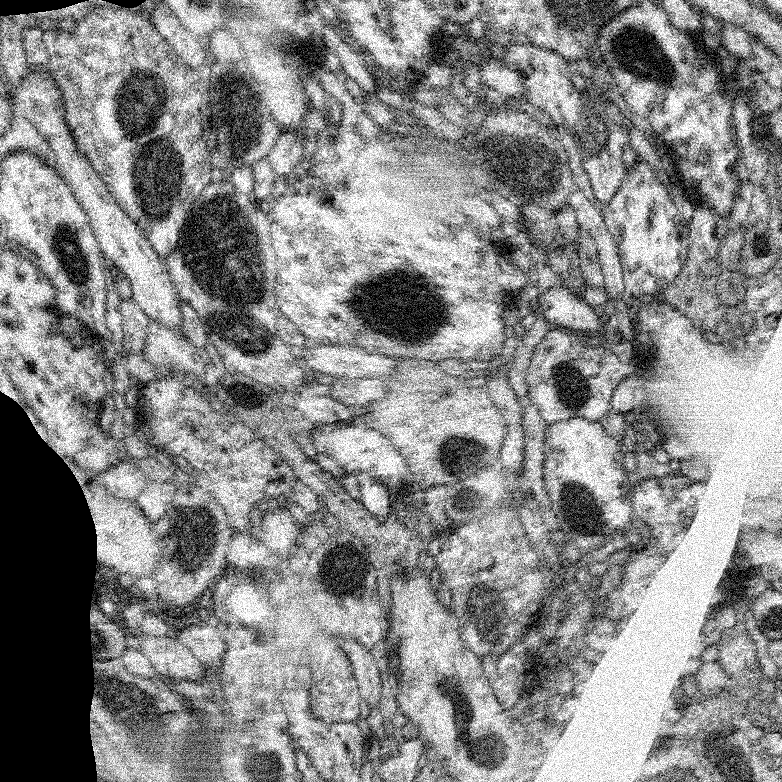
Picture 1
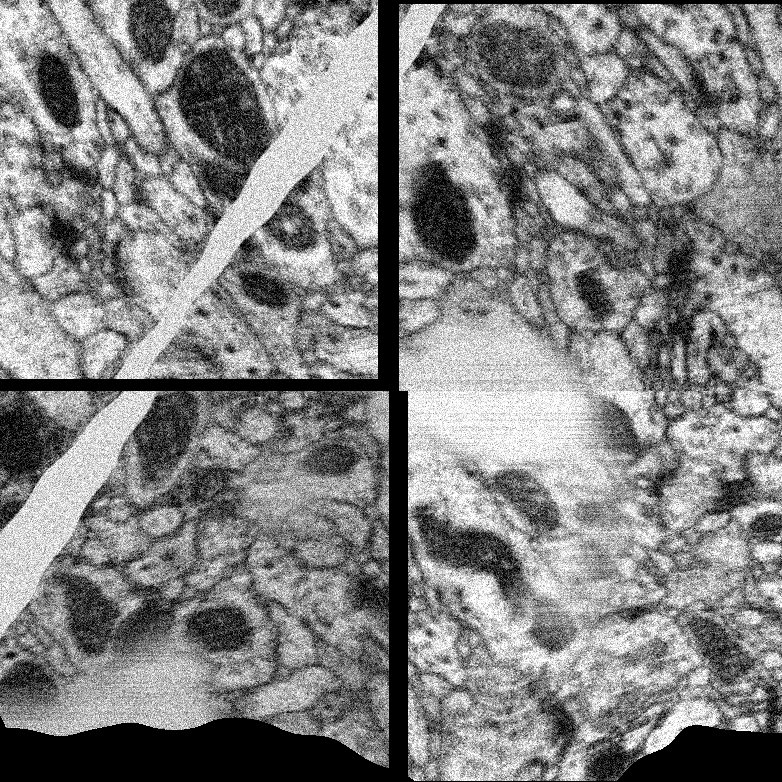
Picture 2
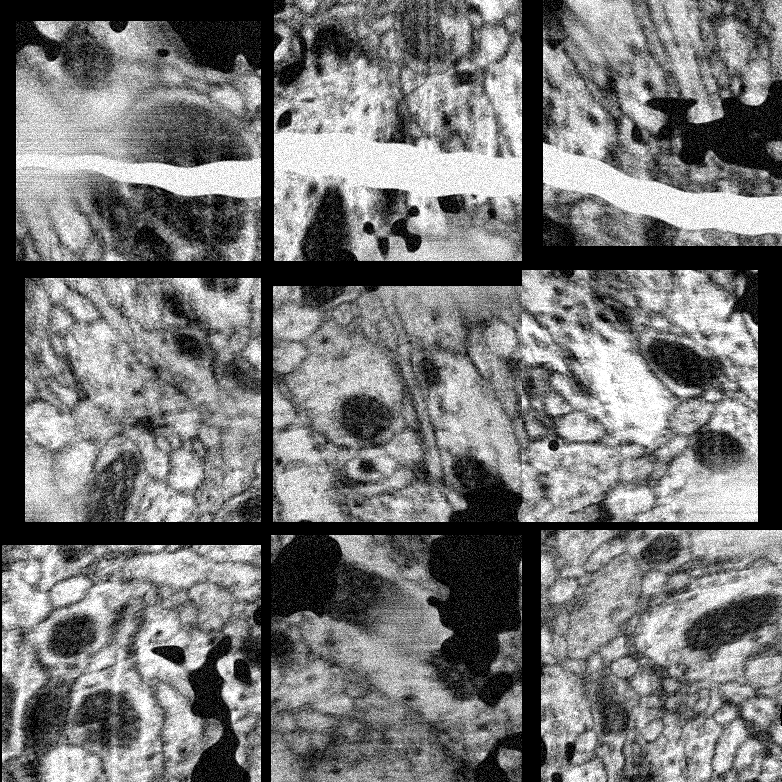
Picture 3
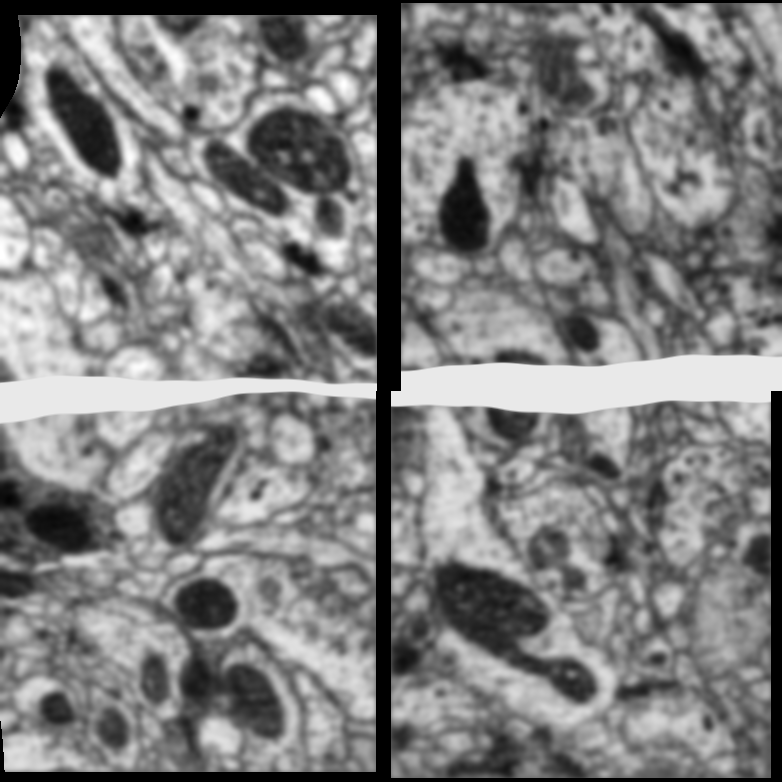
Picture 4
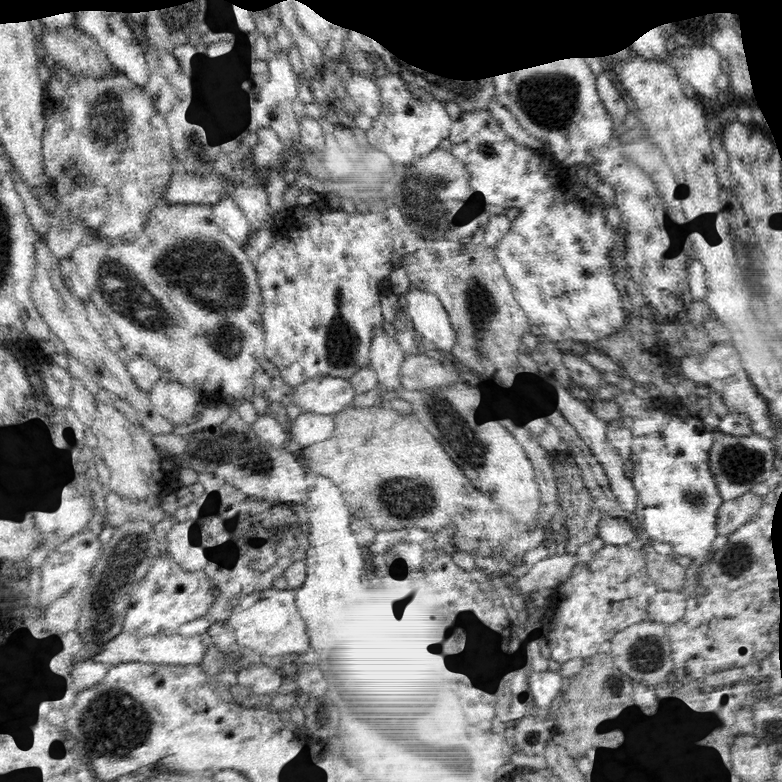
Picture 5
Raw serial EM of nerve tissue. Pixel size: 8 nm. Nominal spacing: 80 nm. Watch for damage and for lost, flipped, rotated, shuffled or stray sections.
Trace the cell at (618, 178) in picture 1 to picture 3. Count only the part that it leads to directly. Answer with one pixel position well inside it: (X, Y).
(495, 39)

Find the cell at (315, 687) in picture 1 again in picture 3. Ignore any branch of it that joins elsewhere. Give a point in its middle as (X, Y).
(215, 610)

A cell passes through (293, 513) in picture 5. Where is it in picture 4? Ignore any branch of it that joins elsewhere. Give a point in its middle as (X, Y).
(358, 448)

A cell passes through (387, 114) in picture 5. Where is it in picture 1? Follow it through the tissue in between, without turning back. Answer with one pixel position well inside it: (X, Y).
(496, 73)

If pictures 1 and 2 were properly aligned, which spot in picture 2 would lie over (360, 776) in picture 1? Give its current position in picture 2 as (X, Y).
(356, 633)

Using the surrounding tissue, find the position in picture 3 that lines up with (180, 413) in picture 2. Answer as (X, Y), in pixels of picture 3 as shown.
(124, 480)

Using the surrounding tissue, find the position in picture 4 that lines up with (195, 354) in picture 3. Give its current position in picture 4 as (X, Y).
(311, 303)

